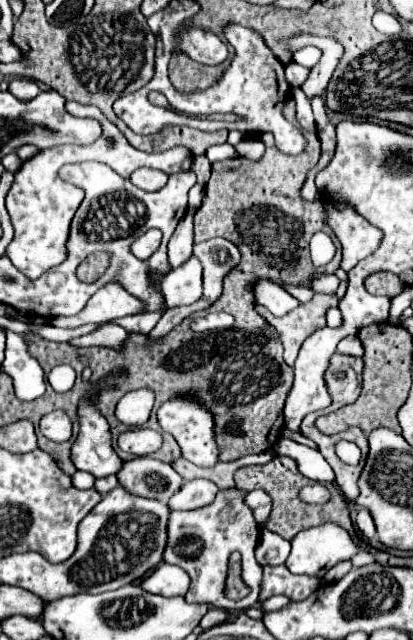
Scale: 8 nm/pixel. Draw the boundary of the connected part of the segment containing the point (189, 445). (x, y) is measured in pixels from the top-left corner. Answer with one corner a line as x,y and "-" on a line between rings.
190,395
176,397
164,403
158,409
158,423
162,431
168,431
176,439
184,459
192,461
198,467
212,467
218,461
218,447
214,445
214,421
210,417
210,411
202,409
202,405
194,401

